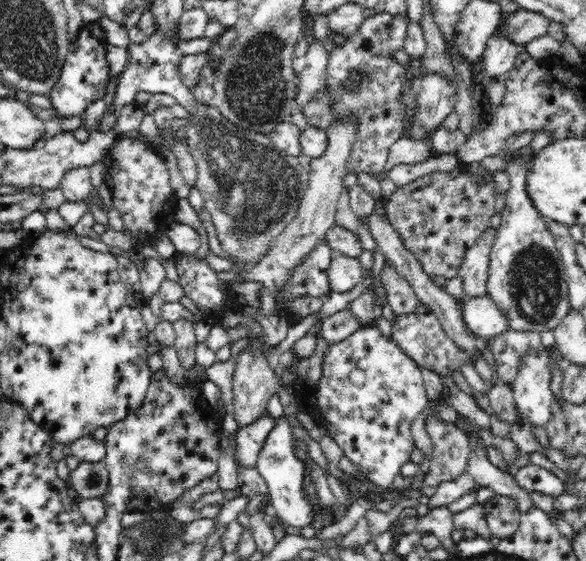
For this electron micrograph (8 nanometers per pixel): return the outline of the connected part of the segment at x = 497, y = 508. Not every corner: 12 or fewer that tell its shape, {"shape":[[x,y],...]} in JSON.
{"shape":[[497,495],[485,504],[491,535],[506,539],[519,528],[512,498]]}

